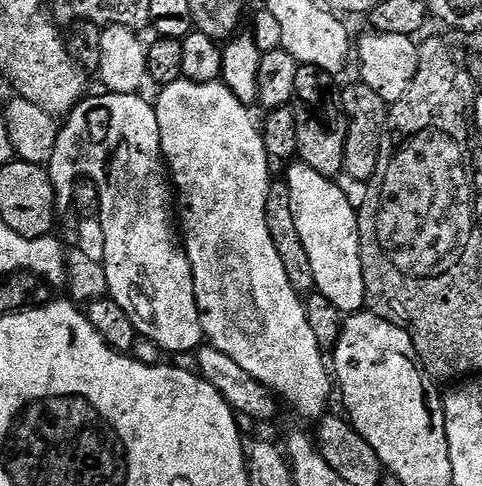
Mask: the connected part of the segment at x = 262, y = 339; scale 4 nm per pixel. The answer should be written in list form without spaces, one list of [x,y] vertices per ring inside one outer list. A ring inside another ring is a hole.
[[[180,79],[173,84],[163,85],[159,89],[160,97],[155,97],[154,107],[158,118],[158,130],[162,138],[162,154],[166,167],[170,173],[170,184],[174,189],[174,200],[178,205],[178,224],[182,229],[182,243],[190,258],[190,266],[194,274],[194,294],[198,302],[198,314],[202,322],[205,341],[211,347],[222,350],[226,358],[234,358],[250,378],[262,382],[273,396],[284,400],[292,408],[297,408],[304,416],[319,418],[325,415],[328,399],[334,396],[334,380],[330,375],[329,365],[326,363],[325,353],[318,346],[318,338],[314,338],[314,330],[310,330],[310,322],[306,322],[306,310],[301,293],[290,286],[290,278],[286,274],[286,266],[282,266],[282,258],[278,258],[278,250],[274,246],[274,238],[270,238],[270,230],[266,226],[266,198],[270,187],[270,173],[268,170],[268,155],[264,140],[260,137],[260,128],[252,121],[249,105],[239,100],[223,82],[214,84],[199,84]]]

